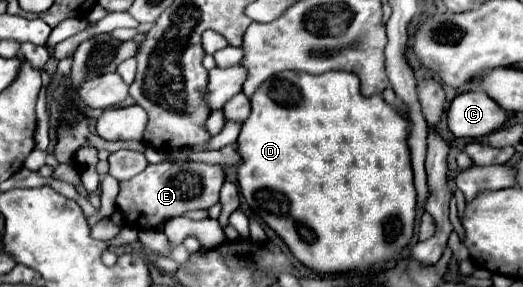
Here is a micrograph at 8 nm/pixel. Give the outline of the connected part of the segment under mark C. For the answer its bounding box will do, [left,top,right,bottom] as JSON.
[447,91,507,139]

